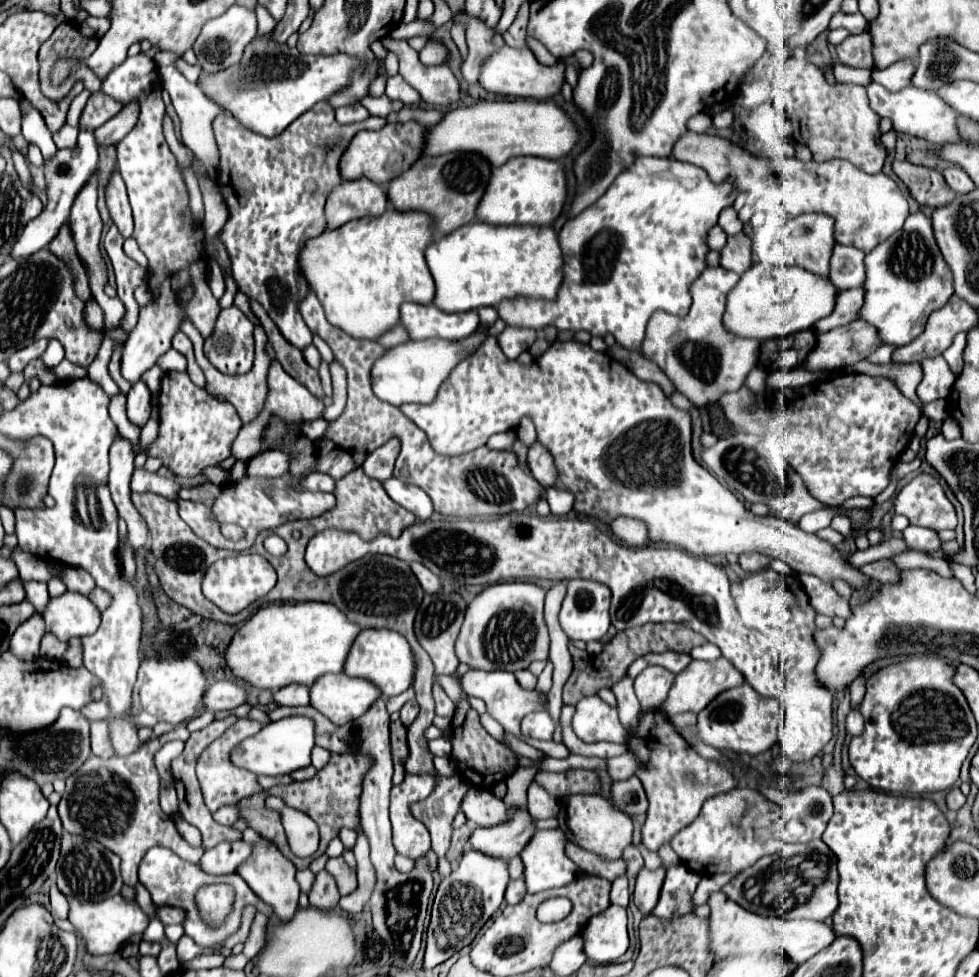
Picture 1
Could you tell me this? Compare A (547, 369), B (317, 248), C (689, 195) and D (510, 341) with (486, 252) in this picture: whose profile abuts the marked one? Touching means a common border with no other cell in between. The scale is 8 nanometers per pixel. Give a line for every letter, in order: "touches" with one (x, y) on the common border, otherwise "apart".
A: apart
B: touches (429, 270)
C: touches (558, 287)
D: apart

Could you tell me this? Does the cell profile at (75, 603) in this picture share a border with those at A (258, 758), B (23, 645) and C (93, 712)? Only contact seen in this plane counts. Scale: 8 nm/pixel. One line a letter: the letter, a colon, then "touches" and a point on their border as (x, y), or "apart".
A: apart
B: touches (43, 623)
C: apart

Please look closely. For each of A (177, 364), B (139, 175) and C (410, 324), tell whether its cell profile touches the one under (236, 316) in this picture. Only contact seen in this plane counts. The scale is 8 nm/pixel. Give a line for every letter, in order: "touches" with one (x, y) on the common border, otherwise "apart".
A: apart
B: touches (215, 324)
C: apart

